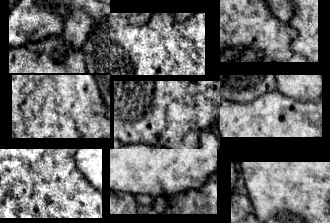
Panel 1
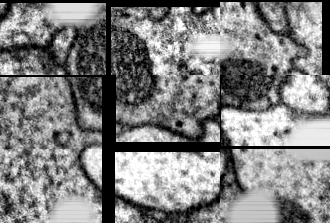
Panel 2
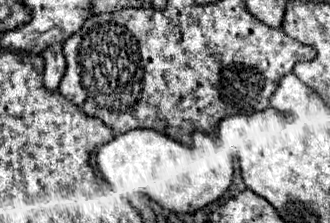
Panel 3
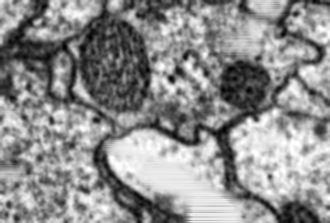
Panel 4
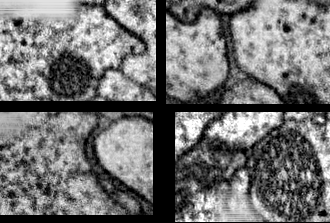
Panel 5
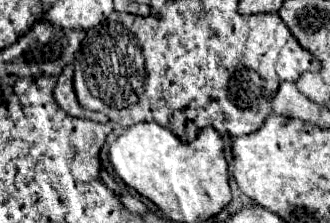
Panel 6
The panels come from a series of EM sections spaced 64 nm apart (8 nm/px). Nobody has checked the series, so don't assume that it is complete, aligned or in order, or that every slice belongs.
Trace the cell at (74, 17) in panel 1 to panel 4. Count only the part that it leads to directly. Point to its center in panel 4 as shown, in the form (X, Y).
(62, 64)

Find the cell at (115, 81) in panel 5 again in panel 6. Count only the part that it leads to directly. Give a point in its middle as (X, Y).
(289, 103)

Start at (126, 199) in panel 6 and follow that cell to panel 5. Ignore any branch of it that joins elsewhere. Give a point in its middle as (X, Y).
(131, 204)

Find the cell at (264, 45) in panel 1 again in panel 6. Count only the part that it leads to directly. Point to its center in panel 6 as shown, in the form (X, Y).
(196, 64)

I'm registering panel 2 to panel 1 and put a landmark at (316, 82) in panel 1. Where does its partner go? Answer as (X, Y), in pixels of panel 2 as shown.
(325, 91)

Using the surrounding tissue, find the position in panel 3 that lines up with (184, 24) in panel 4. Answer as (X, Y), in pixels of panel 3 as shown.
(179, 25)

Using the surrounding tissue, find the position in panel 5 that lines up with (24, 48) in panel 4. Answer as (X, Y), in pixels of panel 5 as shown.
(198, 158)

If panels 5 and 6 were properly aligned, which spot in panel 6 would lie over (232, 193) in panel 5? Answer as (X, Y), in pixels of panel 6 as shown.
(58, 83)

